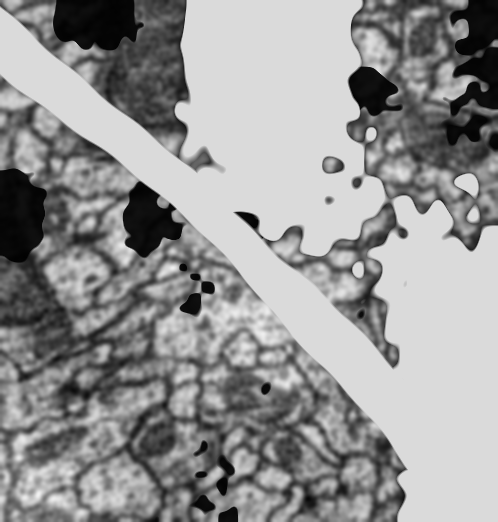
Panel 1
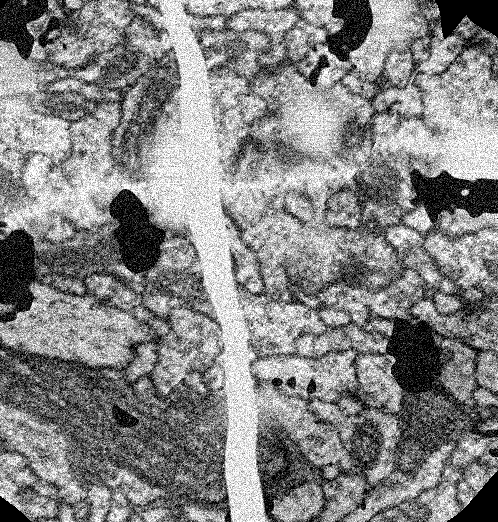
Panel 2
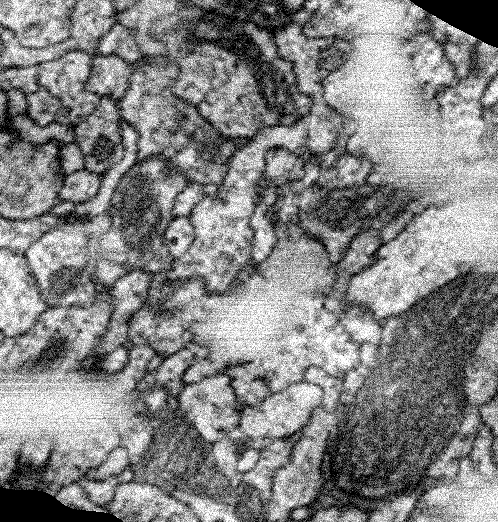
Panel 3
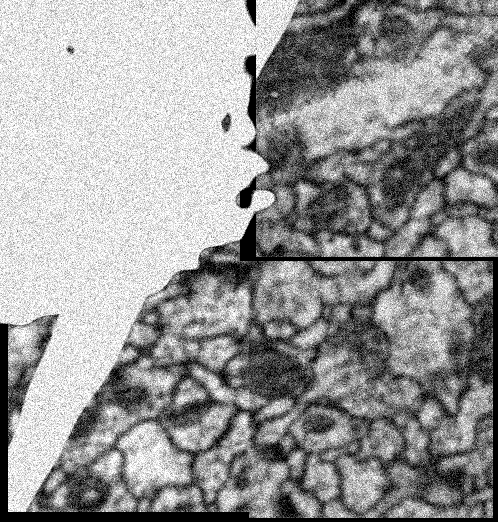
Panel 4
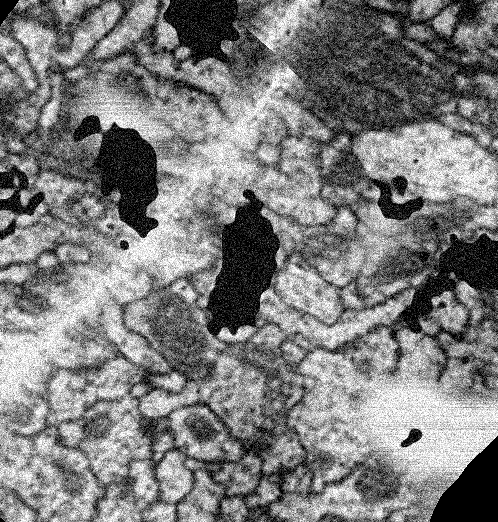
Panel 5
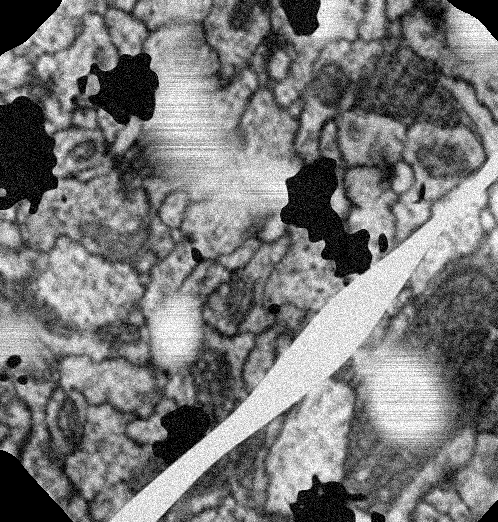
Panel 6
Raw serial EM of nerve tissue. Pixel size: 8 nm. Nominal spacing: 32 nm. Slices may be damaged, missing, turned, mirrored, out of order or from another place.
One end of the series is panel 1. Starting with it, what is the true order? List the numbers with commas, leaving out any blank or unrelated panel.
1, 2, 3, 6, 4, 5

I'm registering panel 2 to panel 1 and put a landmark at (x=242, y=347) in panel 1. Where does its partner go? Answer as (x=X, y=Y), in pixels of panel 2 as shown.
(x=341, y=209)

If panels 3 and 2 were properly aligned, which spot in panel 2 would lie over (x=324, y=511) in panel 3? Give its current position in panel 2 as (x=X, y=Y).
(x=302, y=482)

